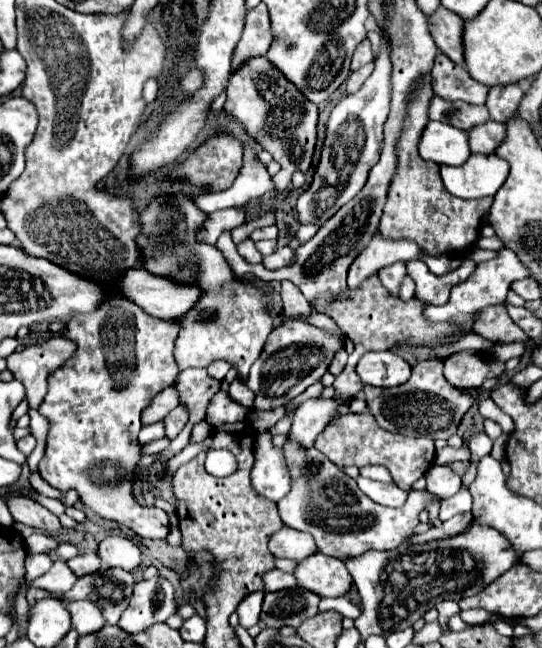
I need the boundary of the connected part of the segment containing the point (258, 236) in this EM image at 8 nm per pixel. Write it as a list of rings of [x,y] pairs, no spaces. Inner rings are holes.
[[[263,226],[263,228],[255,228],[251,232],[251,240],[275,240],[277,238],[277,226]]]

